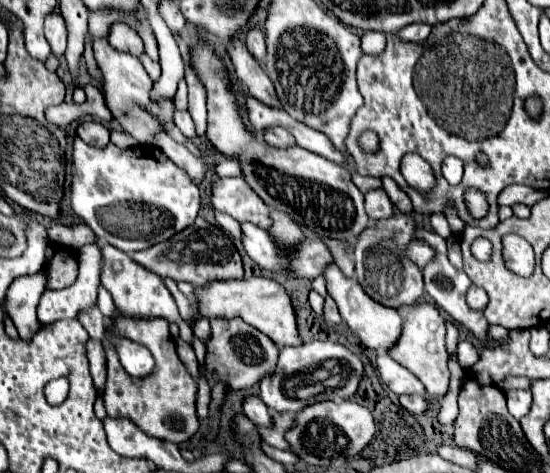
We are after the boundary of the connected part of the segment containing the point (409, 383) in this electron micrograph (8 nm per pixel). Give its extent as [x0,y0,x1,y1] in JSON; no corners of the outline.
[376,352,428,396]

